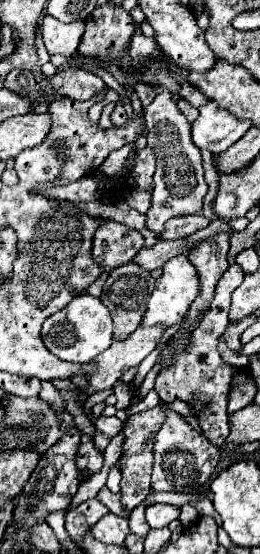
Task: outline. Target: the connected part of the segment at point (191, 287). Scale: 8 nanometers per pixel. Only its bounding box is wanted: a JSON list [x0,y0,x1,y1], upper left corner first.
[141,258,201,326]

